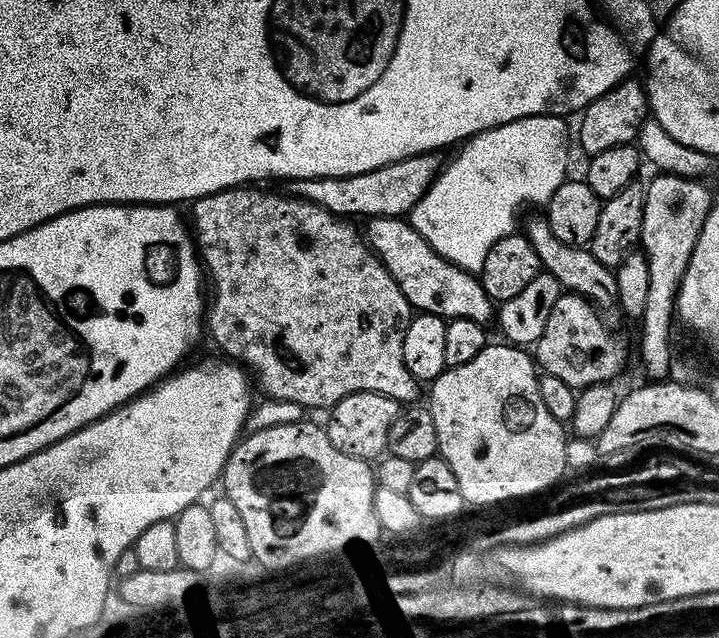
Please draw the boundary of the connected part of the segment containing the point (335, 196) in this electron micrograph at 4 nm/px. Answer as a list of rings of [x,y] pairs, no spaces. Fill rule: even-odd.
[[[423,152],[410,158],[402,158],[393,164],[366,170],[362,174],[289,180],[283,185],[282,192],[285,196],[297,196],[314,202],[341,218],[356,218],[352,216],[404,218],[411,213],[413,206],[423,198],[432,181],[436,179],[436,174],[442,167],[442,160],[438,157],[436,152]]]

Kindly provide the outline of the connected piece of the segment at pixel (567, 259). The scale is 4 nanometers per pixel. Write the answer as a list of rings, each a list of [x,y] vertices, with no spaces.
[[[543,215],[532,216],[525,224],[523,221],[522,234],[534,248],[534,254],[538,254],[541,269],[554,274],[554,278],[558,278],[560,287],[565,293],[580,296],[600,310],[617,307],[616,273],[613,269],[602,266],[602,262],[598,262],[598,258],[594,258],[591,250],[578,244],[558,242],[558,238],[554,238],[554,230],[550,230],[547,219]]]

